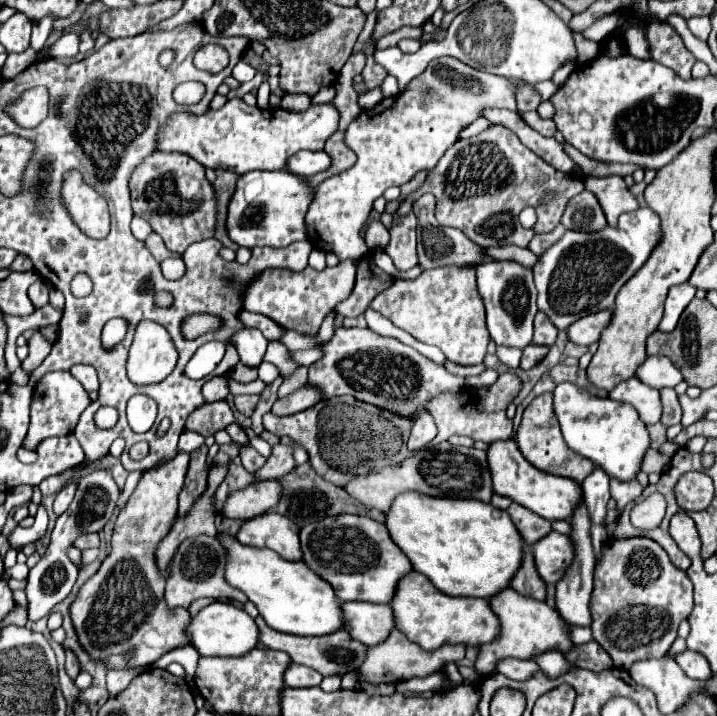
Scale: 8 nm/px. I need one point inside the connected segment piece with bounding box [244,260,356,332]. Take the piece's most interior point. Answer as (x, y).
(290, 298)

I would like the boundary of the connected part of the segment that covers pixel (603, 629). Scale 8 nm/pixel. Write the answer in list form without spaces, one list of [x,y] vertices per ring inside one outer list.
[[[628,538],[628,540],[608,540],[604,546],[604,558],[594,572],[594,592],[590,600],[592,612],[592,636],[610,654],[614,666],[628,670],[636,660],[662,658],[672,646],[678,626],[690,616],[694,608],[692,582],[688,574],[678,570],[664,548],[648,538]]]

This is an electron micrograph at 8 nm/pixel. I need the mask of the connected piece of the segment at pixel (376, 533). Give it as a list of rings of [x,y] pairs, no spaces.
[[[340,514],[336,518],[312,522],[302,528],[300,542],[304,562],[332,584],[342,602],[358,600],[390,604],[400,576],[404,576],[404,572],[412,572],[410,560],[404,556],[404,552],[400,552],[400,548],[396,548],[394,540],[388,536],[388,528],[368,516]]]

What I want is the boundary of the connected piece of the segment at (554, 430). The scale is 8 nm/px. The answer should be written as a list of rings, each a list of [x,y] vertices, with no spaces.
[[[542,394],[538,398],[534,398],[524,414],[522,414],[522,422],[520,422],[520,428],[518,428],[518,434],[516,434],[516,444],[520,448],[520,452],[524,454],[524,458],[548,472],[548,474],[556,474],[556,476],[566,476],[566,478],[572,478],[576,482],[582,482],[586,476],[590,476],[594,472],[594,464],[582,456],[578,456],[576,452],[572,452],[564,438],[562,438],[562,432],[560,432],[560,422],[556,420],[556,412],[552,412],[552,394]]]

